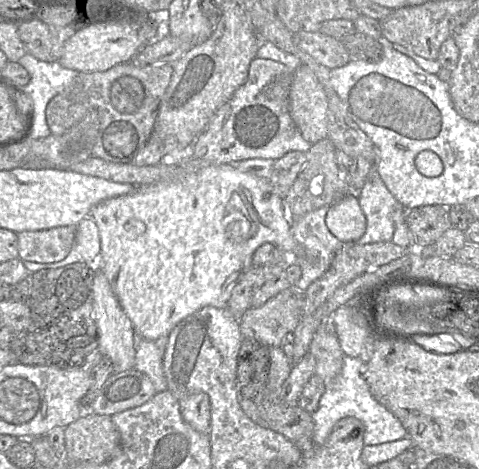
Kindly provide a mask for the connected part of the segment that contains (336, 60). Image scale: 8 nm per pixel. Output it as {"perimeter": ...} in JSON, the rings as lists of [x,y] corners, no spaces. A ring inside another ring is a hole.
{"perimeter":[[[317,32],[294,33],[295,44],[312,56],[318,63],[329,69],[341,67],[351,61],[351,57],[340,39]]]}

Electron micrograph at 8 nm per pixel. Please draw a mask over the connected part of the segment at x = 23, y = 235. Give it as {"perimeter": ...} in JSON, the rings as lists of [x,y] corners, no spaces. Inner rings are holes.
{"perimeter":[[[71,225],[17,233],[19,258],[38,263],[60,261],[75,244],[76,232],[77,225]]]}

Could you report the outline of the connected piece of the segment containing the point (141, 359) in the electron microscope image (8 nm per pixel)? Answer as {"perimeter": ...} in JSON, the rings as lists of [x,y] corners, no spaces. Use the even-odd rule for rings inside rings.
{"perimeter":[[[135,332],[136,354],[134,368],[149,377],[156,392],[163,392],[168,389],[163,371],[163,357],[167,342],[168,337],[147,340]]]}

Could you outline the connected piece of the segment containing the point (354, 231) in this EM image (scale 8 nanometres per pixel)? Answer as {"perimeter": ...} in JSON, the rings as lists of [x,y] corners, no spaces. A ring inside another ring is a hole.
{"perimeter":[[[350,193],[329,207],[325,222],[330,232],[341,242],[358,241],[367,226],[357,197]]]}

